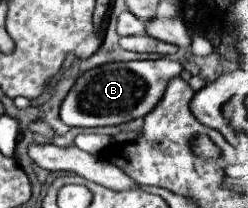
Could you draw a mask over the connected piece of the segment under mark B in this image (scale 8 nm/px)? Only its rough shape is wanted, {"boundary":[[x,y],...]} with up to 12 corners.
{"boundary":[[112,62],[80,74],[68,126],[146,116],[180,62]]}

